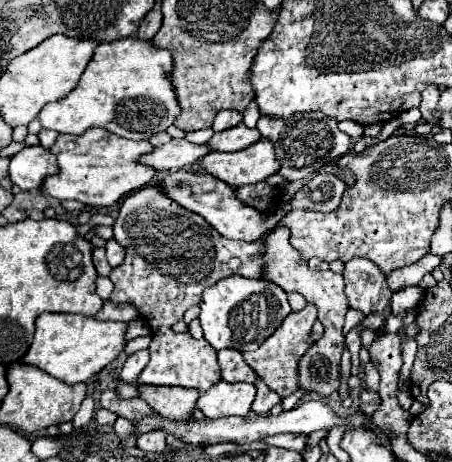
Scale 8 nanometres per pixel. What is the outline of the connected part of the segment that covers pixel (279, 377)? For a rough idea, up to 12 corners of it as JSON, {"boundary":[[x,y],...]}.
{"boundary":[[316,307],[290,313],[244,361],[282,399],[314,345]]}

